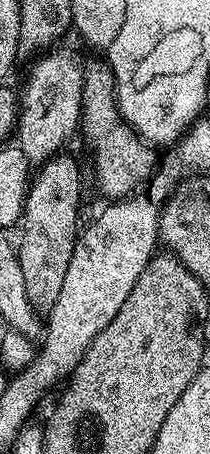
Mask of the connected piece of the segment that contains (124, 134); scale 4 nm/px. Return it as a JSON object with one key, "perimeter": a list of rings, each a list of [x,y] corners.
{"perimeter":[[[105,62],[85,68],[82,77],[81,130],[94,150],[94,175],[98,185],[108,197],[131,196],[153,176],[155,148],[134,134],[118,114],[118,101],[114,98],[114,75]]]}

